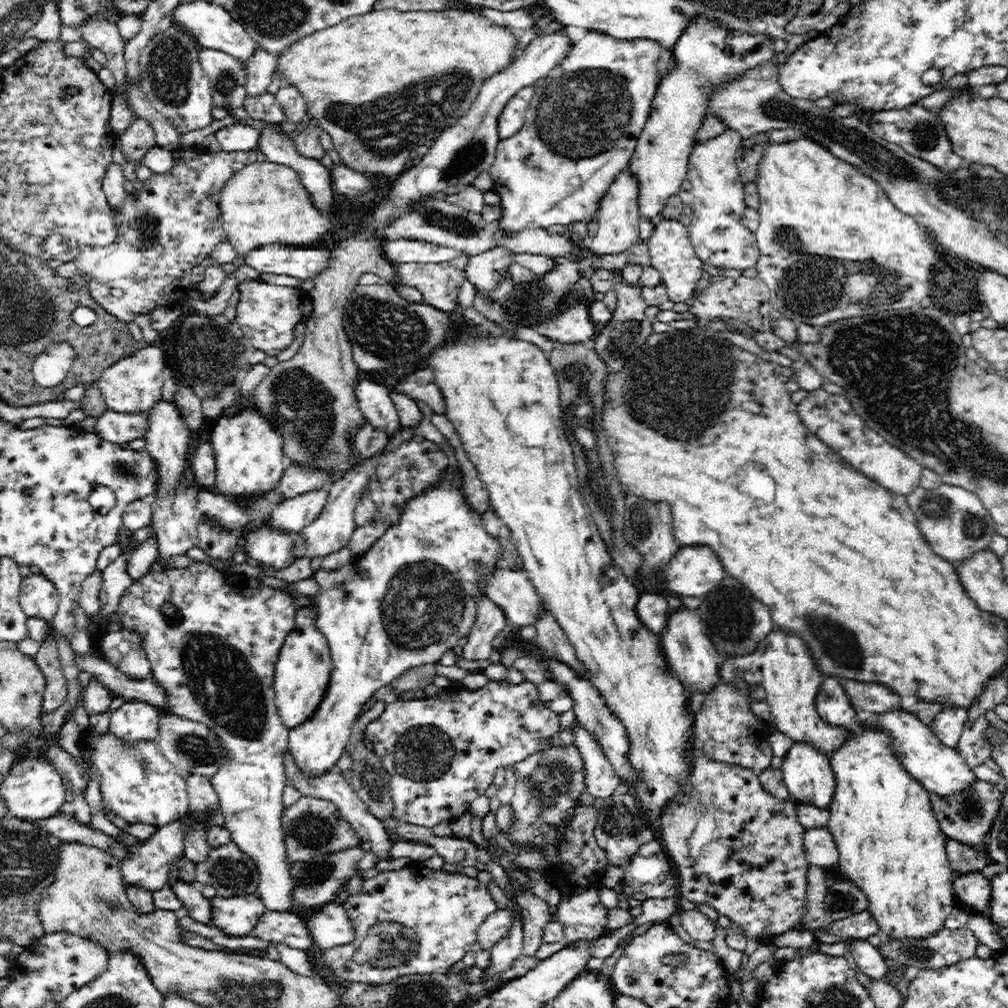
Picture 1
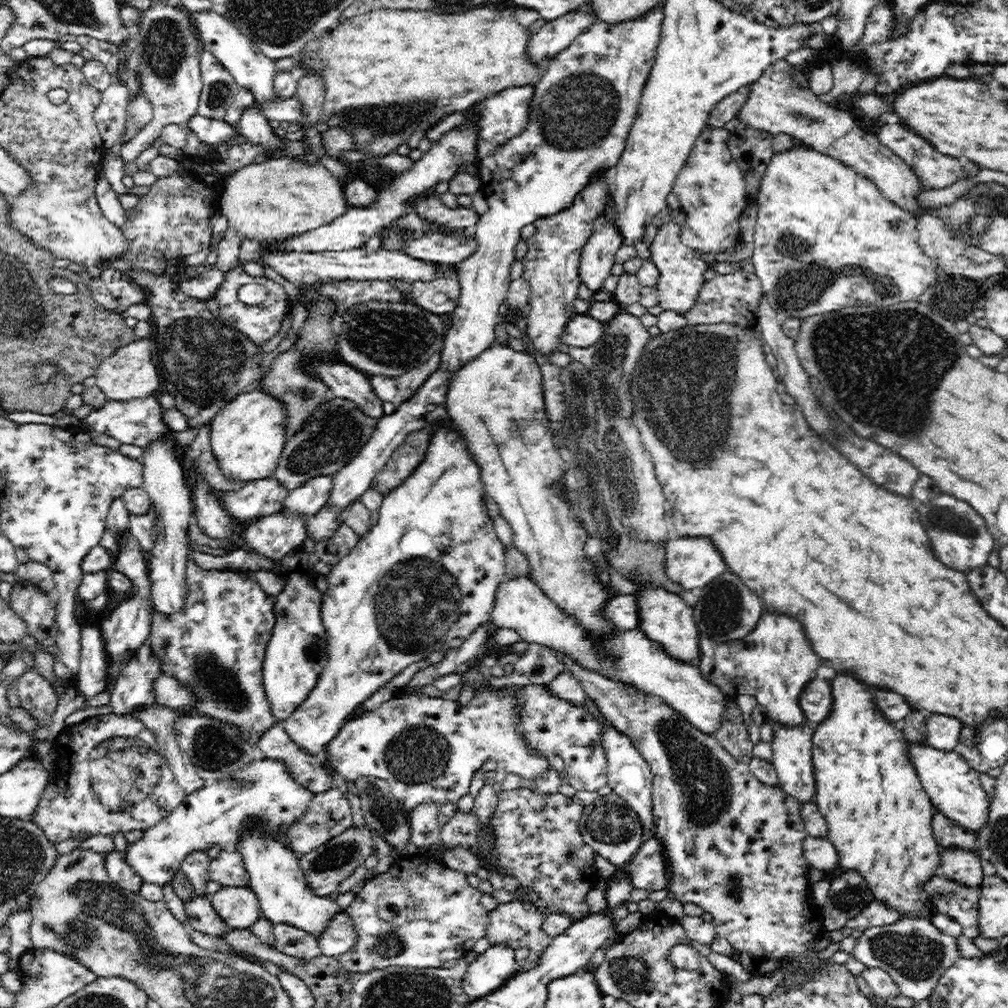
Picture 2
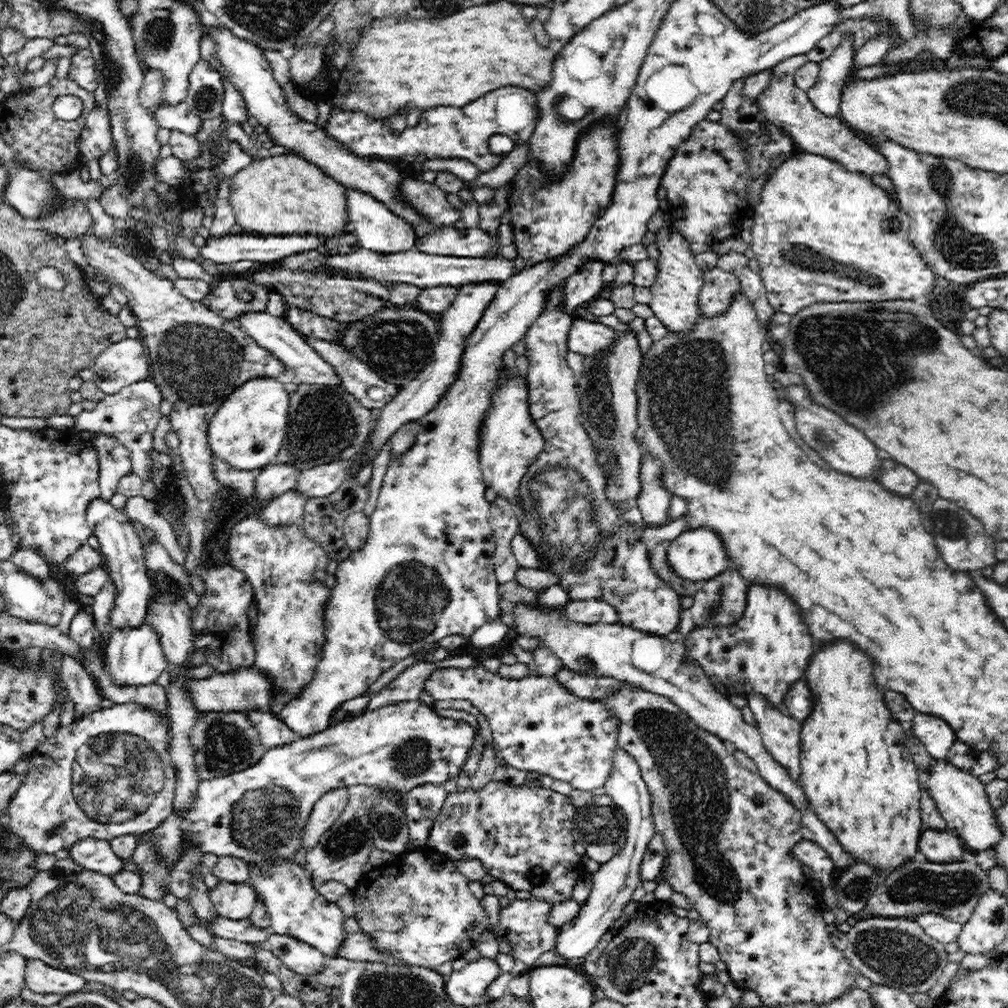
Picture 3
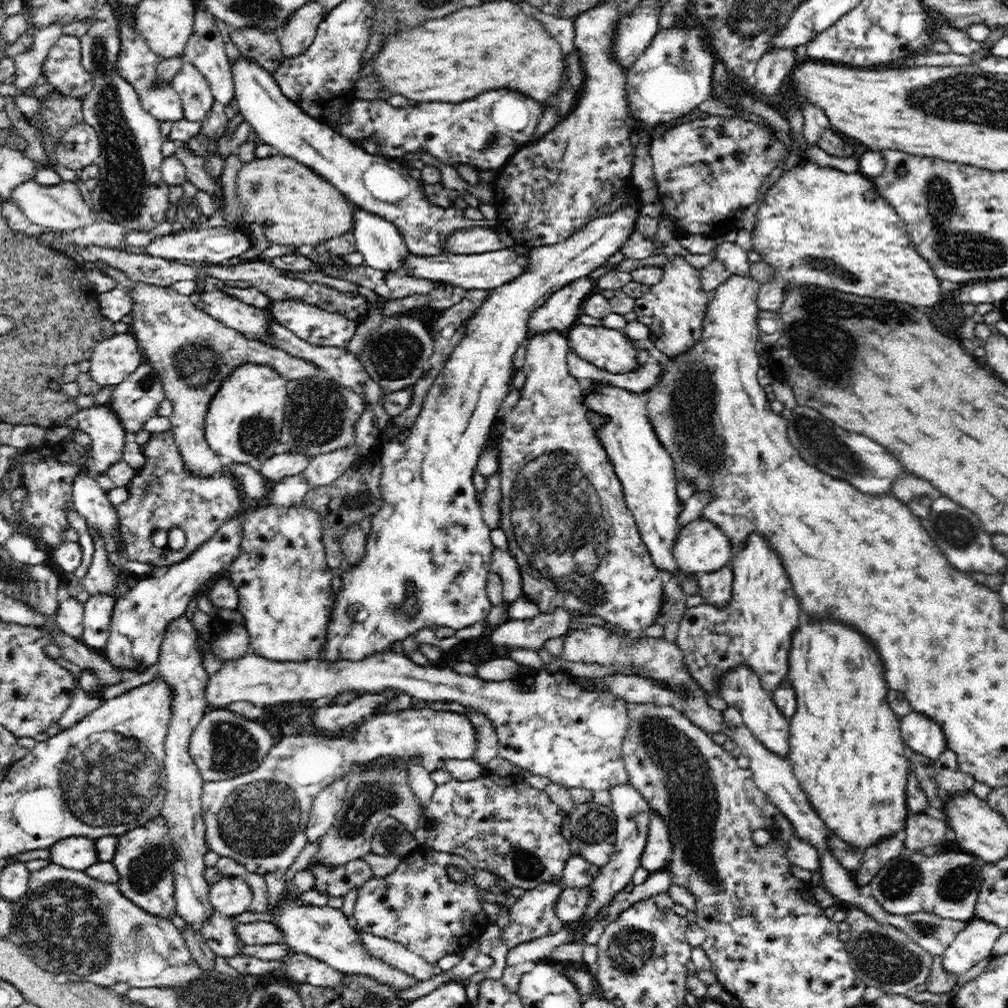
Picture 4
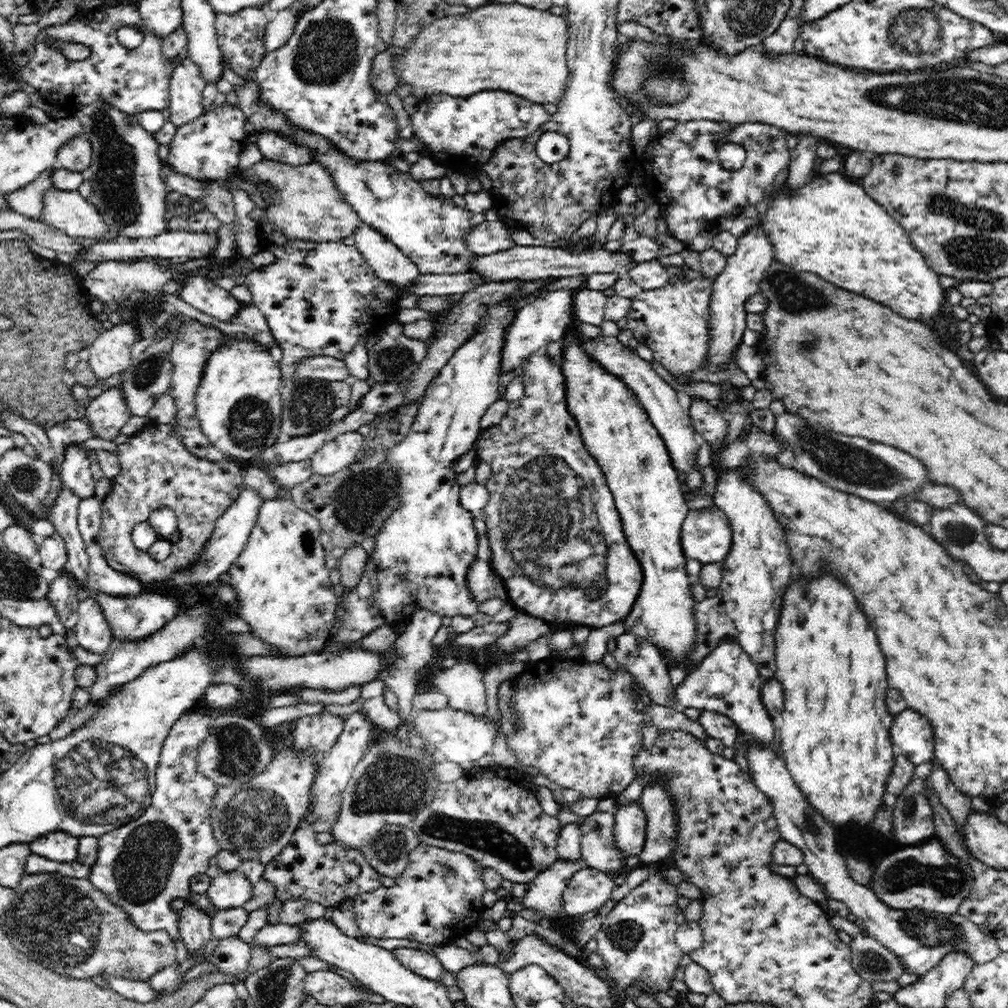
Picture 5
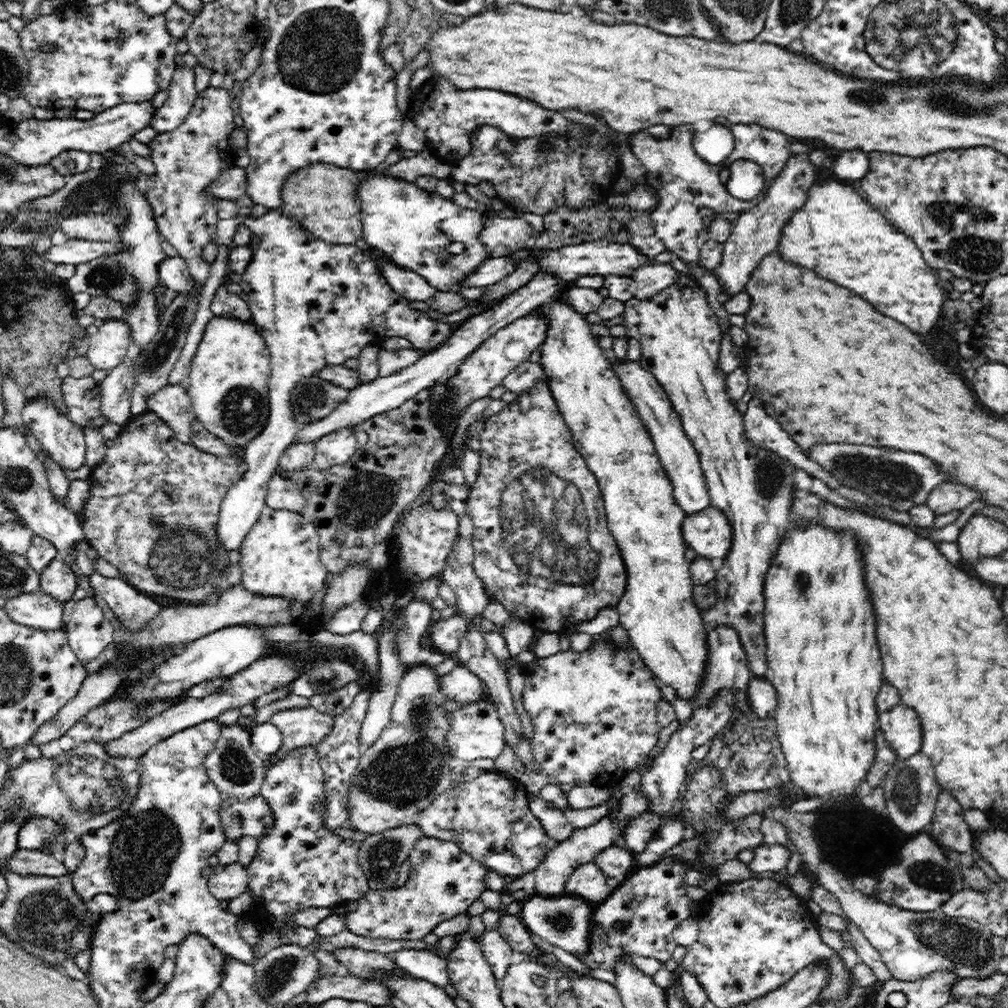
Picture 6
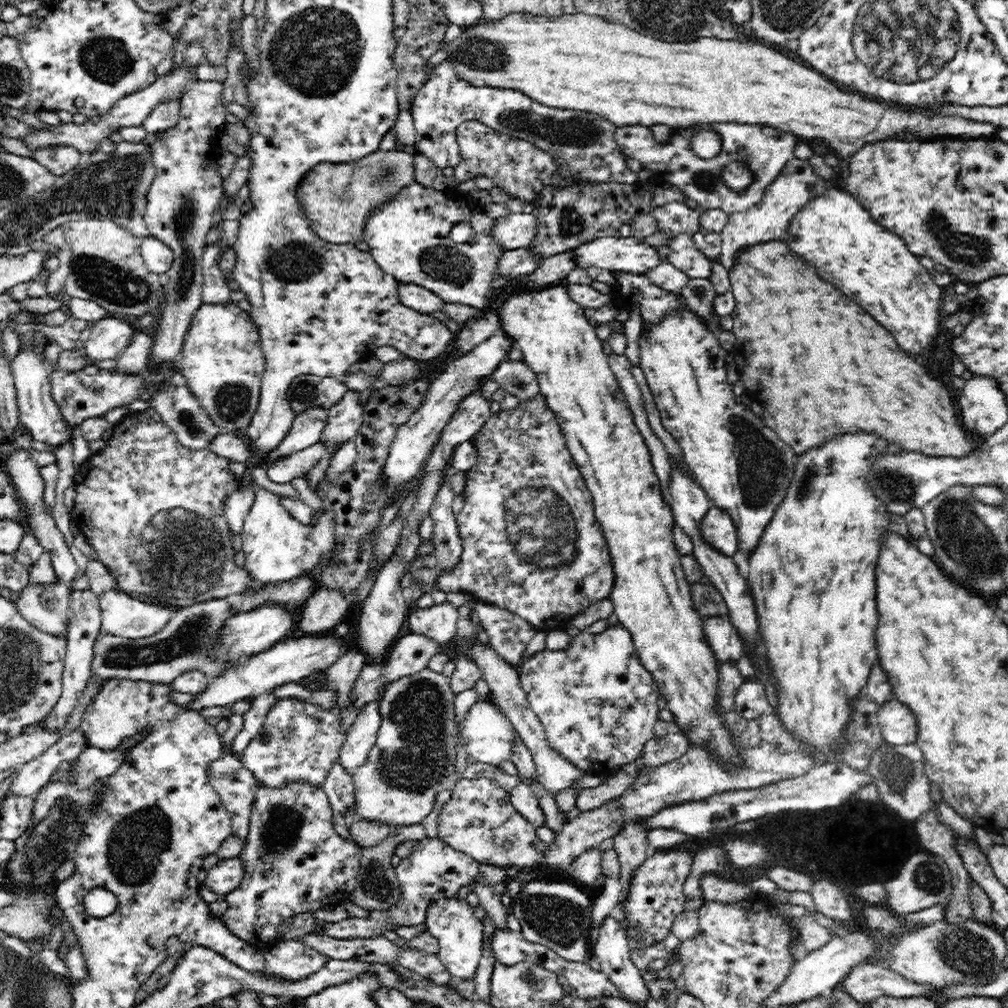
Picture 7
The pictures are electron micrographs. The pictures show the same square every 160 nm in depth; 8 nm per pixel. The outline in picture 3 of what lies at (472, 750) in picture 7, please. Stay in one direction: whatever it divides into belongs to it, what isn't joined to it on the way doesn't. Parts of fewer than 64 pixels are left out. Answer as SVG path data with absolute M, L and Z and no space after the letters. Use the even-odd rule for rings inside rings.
M418 699L352 715L321 734L308 739L299 737L292 744L267 750L264 757L251 768L231 776L198 782L194 802L182 812L172 812L147 834L147 850L153 858L158 859L158 863L164 865L168 875L177 870L188 850L219 857L235 856L247 864L260 864L264 859L276 862L278 857L295 860L296 852L303 847L300 840L302 828L306 826L316 802L326 792L352 785L372 785L401 796L421 784L442 785L448 780L457 781L472 750L475 736L476 732L468 722L442 717L434 711L434 705L422 704Z

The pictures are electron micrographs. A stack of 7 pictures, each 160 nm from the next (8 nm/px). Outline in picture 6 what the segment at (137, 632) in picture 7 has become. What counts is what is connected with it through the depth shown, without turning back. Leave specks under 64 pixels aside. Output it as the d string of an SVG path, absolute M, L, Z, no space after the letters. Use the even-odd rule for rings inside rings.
M94 572L89 576L89 581L90 586L102 596L126 630L140 630L163 609L162 605L122 577L102 576Z

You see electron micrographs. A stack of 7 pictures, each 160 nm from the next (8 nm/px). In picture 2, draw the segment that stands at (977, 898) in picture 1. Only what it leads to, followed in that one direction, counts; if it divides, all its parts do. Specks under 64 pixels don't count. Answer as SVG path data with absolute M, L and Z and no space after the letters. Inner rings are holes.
M940 847L942 866L939 875L968 887L980 886L985 876L977 852L956 847Z

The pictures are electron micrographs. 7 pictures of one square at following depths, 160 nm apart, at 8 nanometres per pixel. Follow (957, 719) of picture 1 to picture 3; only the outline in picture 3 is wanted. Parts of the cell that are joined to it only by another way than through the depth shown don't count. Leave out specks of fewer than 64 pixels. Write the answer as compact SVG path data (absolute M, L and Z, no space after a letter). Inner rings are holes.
M916 713L911 720L911 728L914 737L922 742L934 760L946 758L952 744L957 742L957 734L950 725L934 715Z

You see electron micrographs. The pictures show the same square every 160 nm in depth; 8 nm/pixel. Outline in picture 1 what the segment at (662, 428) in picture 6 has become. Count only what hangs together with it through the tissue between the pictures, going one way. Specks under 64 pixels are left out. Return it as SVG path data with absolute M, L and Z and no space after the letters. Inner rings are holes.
M570 302L568 306L560 306L558 312L554 312L550 322L546 322L545 337L552 338L559 343L580 343L594 340L598 329L588 314L588 306L582 302Z

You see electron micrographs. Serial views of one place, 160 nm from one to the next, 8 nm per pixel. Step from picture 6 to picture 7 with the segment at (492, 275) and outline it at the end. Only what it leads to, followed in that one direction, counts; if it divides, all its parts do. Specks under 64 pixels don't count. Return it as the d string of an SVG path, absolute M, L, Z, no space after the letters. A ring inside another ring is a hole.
M528 248L504 251L498 264L497 278L506 277L512 280L530 275L540 267L541 260Z

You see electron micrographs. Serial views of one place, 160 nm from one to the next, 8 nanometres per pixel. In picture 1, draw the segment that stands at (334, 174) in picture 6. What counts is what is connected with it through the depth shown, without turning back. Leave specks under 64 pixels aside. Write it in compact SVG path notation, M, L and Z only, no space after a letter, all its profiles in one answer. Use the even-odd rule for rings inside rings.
M255 159L244 168L239 169L238 172L234 172L230 176L230 180L226 180L226 184L218 192L218 198L222 226L227 232L226 240L230 241L236 253L238 253L237 264L242 263L246 253L264 247L266 244L308 246L308 244L318 240L322 234L326 234L334 228L334 224L337 223L336 212L340 210L339 206L342 204L340 202L336 206L334 213L324 213L314 205L308 189L293 168L276 162L259 162Z

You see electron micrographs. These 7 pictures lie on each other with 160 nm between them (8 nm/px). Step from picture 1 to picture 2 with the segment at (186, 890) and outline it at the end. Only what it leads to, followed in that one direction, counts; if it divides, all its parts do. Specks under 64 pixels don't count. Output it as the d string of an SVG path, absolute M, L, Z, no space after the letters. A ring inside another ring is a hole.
M195 895L190 902L184 902L184 907L186 924L198 932L220 937L224 932L230 932L232 929L219 918L219 914L212 906L210 897Z

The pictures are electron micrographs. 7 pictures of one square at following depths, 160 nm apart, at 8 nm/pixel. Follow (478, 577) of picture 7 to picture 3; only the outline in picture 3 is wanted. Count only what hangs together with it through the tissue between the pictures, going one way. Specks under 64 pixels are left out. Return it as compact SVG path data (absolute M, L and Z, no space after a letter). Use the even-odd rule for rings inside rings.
M566 282L548 290L546 310L523 338L529 364L529 411L545 443L522 482L531 516L521 522L521 533L535 539L546 572L558 574L557 584L568 592L570 601L603 600L616 609L623 625L670 636L680 627L680 595L652 569L650 552L640 542L642 531L630 525L624 505L606 499L604 469L596 461L596 447L578 418L577 377L566 360L567 338L577 316L565 308L566 291Z

